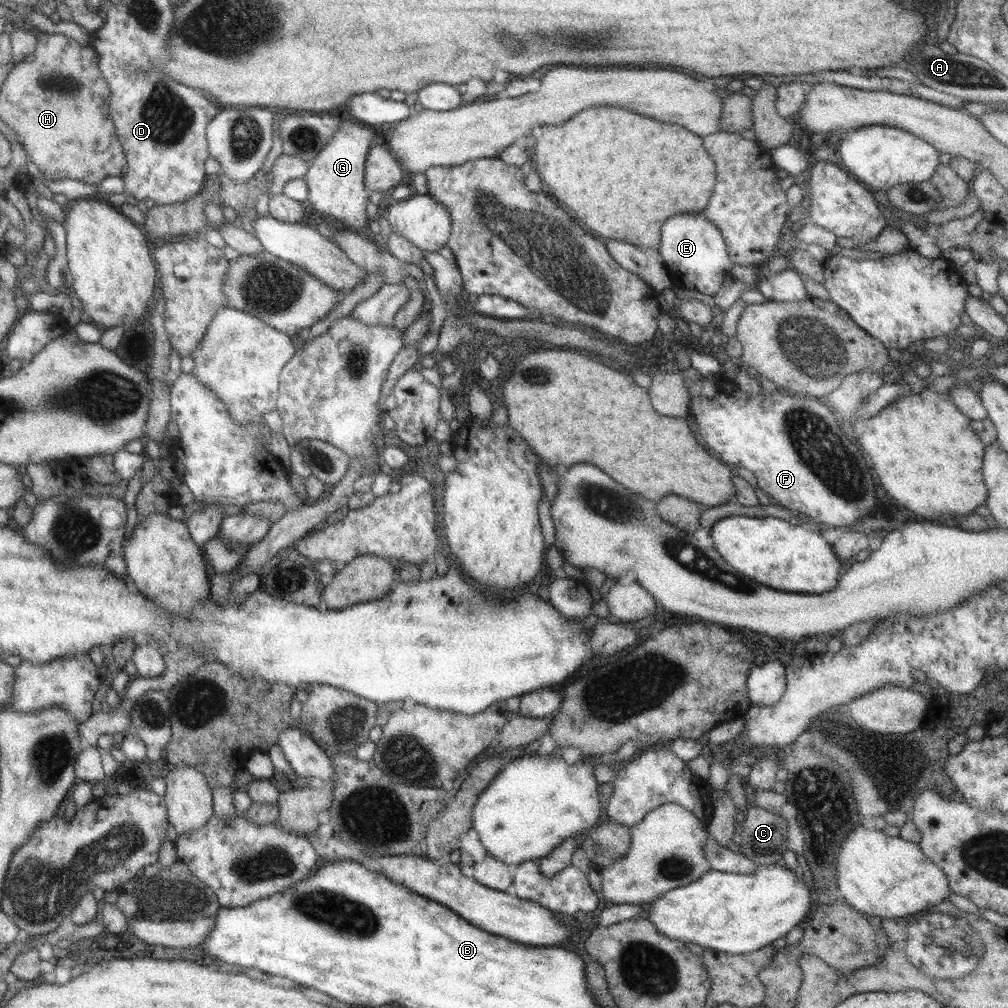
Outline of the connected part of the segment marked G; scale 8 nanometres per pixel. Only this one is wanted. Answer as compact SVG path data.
M349 117L349 122L337 124L331 141L327 143L315 158L308 163L303 179L307 187L307 200L310 202L309 213L314 218L337 220L350 230L361 230L368 224L367 199L369 190L364 183L364 168L367 151L372 145L375 132L373 127Z

